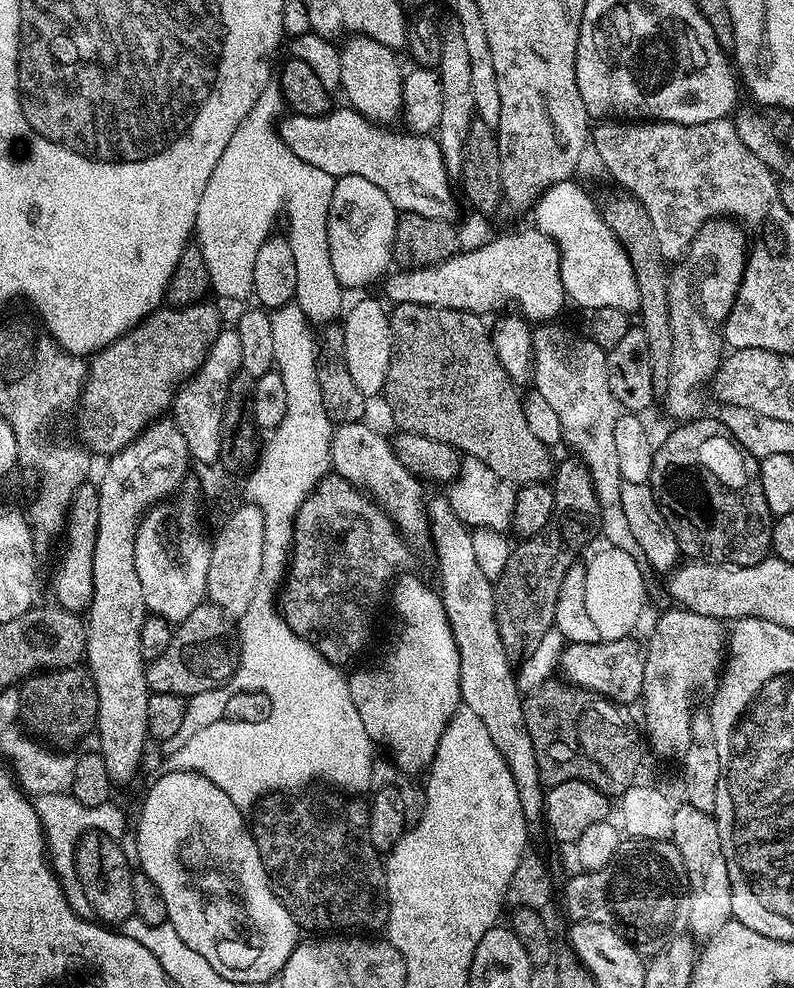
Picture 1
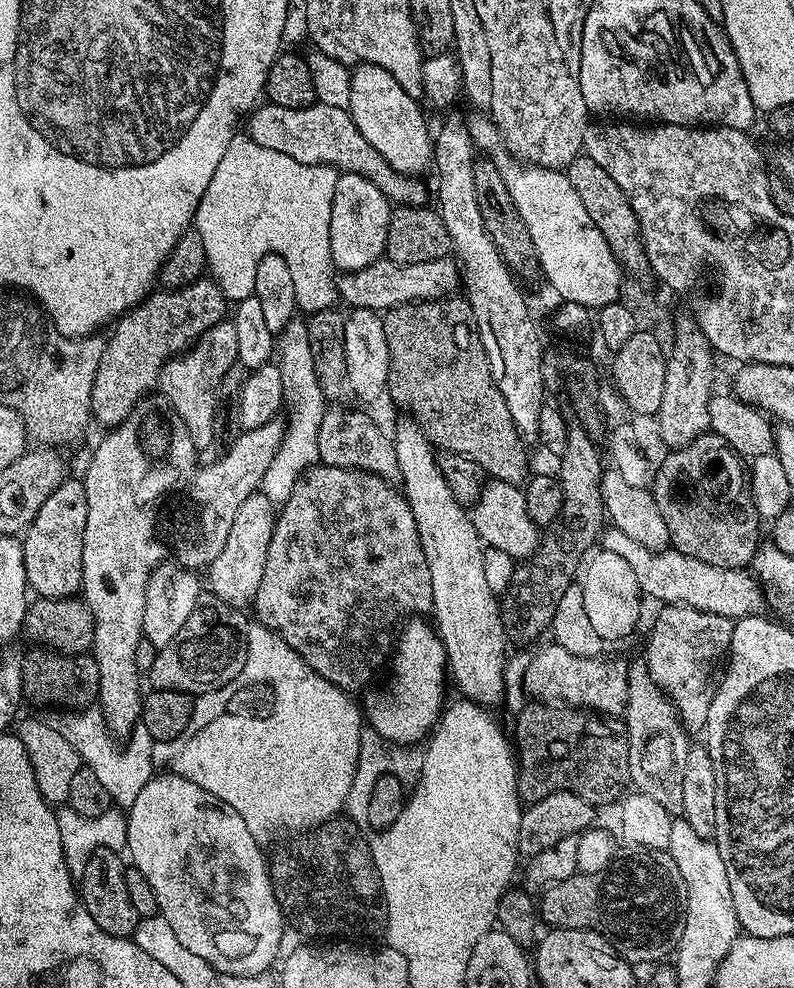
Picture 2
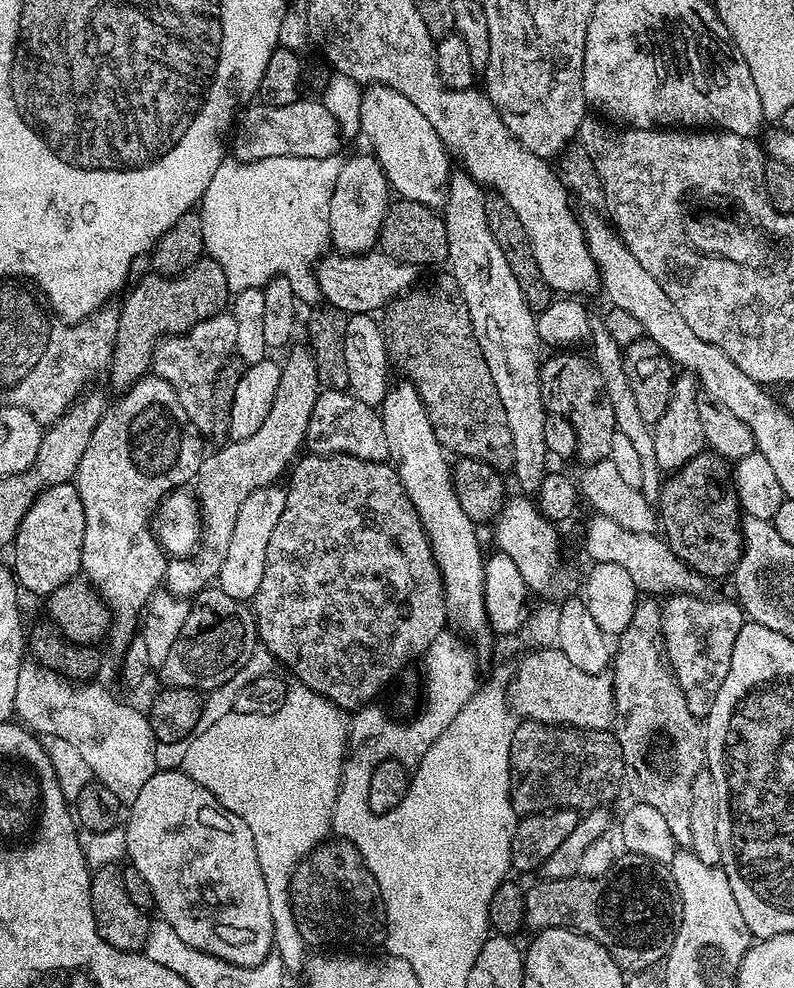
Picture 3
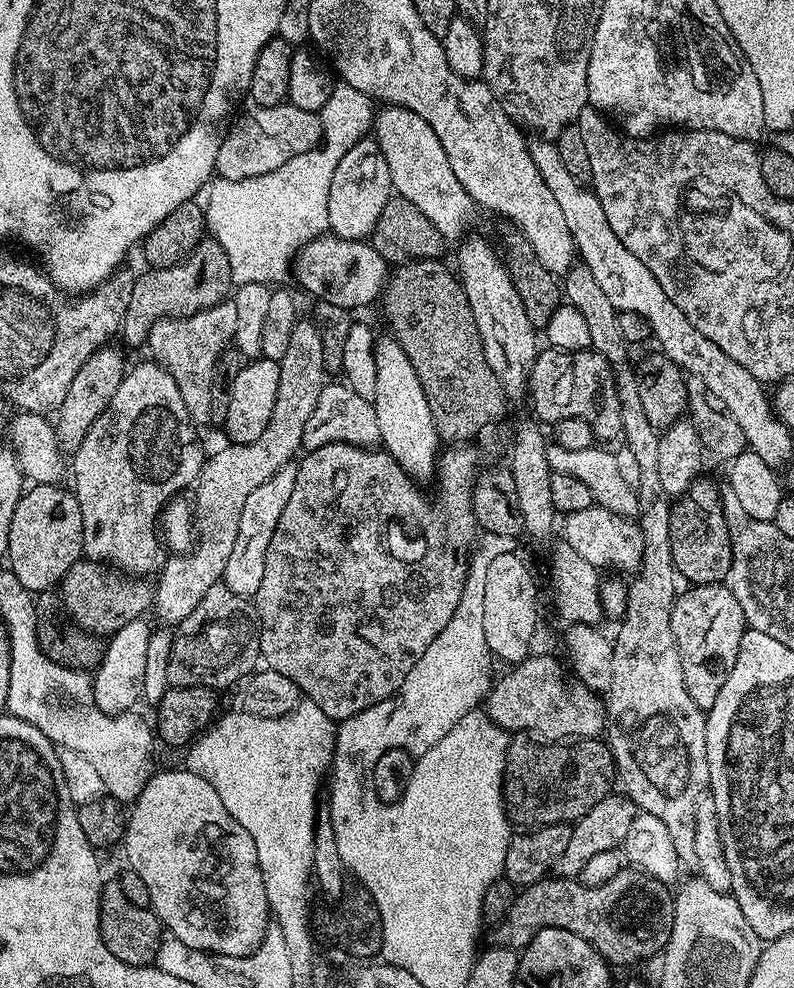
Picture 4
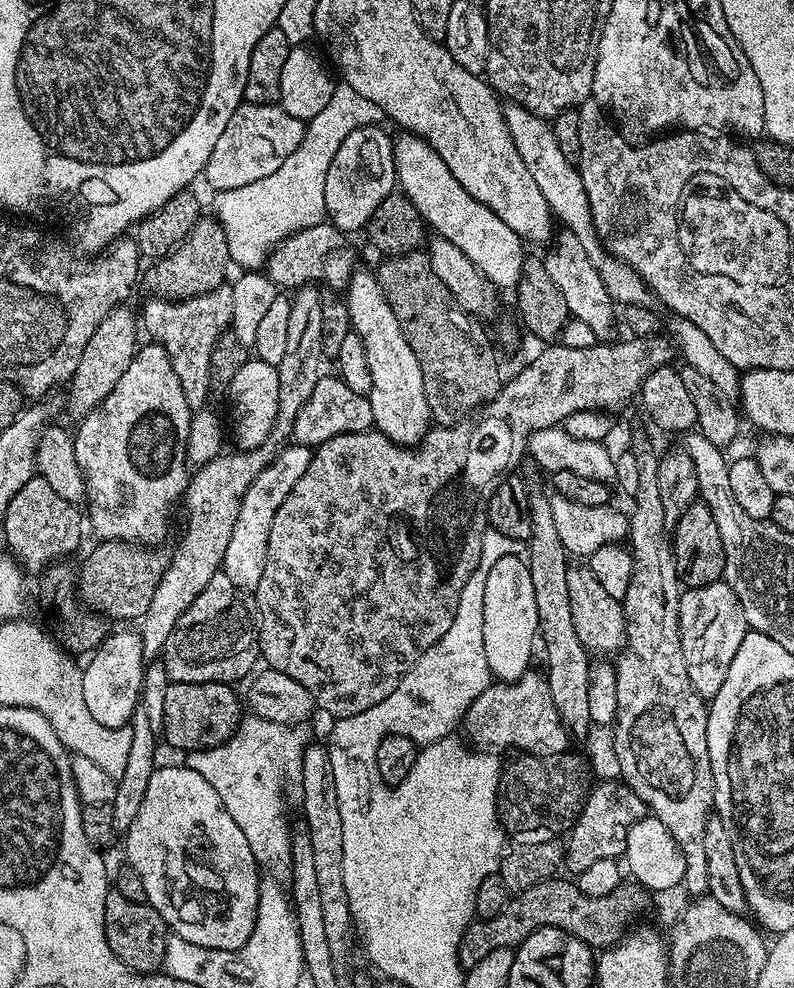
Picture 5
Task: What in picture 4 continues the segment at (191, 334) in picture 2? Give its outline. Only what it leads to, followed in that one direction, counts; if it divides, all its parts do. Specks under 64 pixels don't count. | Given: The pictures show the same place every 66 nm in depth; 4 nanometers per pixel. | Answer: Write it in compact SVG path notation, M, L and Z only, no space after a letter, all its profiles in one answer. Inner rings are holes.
M205 238L182 262L165 268L148 268L137 275L134 294L130 294L130 306L126 306L124 315L123 343L143 345L155 320L198 314L229 299L233 288L230 258L226 258L226 250L222 250L216 240Z

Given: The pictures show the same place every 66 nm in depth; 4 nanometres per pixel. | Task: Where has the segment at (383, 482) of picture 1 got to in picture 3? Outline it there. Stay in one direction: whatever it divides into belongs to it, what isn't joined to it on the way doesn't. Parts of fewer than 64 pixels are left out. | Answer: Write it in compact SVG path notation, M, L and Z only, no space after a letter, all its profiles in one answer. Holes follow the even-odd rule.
M339 388L321 391L314 402L304 442L307 451L318 456L346 454L363 460L389 459L390 445L386 443L386 429L382 426L379 411L373 405L354 398L351 392Z

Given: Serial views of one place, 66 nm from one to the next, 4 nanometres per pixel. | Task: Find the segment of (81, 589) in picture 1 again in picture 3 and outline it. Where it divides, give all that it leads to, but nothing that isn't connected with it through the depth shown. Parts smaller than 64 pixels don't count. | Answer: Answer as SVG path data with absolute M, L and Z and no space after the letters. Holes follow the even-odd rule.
M75 483L50 486L36 498L22 518L16 531L16 538L10 545L12 551L11 571L17 585L40 598L47 598L58 586L68 584L81 575L82 538L86 534L86 514L82 510L82 498L78 494Z

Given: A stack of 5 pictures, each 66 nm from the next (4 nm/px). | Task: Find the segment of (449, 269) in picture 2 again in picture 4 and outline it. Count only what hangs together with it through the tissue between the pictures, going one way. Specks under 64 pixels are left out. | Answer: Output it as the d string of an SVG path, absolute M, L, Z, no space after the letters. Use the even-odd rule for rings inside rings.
M325 234L315 236L296 253L294 280L301 284L316 300L331 302L349 310L364 308L381 299L388 282L390 265L374 250L368 240L347 240L341 236Z

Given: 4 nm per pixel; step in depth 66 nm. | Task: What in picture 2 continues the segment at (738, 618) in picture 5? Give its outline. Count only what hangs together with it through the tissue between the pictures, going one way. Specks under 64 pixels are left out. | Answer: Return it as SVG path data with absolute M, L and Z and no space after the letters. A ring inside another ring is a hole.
M669 604L659 610L648 636L648 673L672 699L685 728L696 734L708 722L710 702L714 702L718 687L718 673L732 647L733 621L722 614L696 610L685 604Z

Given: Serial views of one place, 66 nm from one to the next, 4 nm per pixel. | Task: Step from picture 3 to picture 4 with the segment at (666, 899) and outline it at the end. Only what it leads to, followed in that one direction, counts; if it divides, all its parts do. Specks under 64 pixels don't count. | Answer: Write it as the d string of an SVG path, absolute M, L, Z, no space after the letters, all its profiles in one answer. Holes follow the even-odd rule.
M626 866L618 874L614 874L614 878L610 878L610 882L602 882L602 886L590 886L587 888L585 884L581 884L576 878L545 878L527 885L523 890L517 891L514 902L510 906L510 910L500 919L499 924L491 929L493 945L502 948L514 948L522 950L534 938L534 934L538 934L543 928L557 928L558 930L570 930L570 934L578 934L578 938L582 938L586 942L590 942L595 946L597 952L608 961L609 965L617 966L616 964L636 964L639 960L648 960L652 955L663 953L664 947L668 945L668 939L672 933L672 906L674 903L673 893L670 891L669 885L663 884L660 880L655 880L654 877L648 876L645 872L638 868Z

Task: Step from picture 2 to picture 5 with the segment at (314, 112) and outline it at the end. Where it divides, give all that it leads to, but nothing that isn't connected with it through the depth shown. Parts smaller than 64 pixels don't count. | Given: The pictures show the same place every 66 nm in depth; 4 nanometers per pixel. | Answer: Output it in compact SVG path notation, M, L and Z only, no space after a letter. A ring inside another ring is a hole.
M241 102L230 114L230 122L226 122L226 130L218 137L218 143L214 146L214 151L210 153L210 162L206 162L202 173L203 179L208 179L208 184L216 192L234 190L238 186L250 186L250 182L258 182L258 178L266 178L298 150L298 146L304 137L305 121L294 118L286 114L286 110L281 108L279 103L275 104L249 104Z

